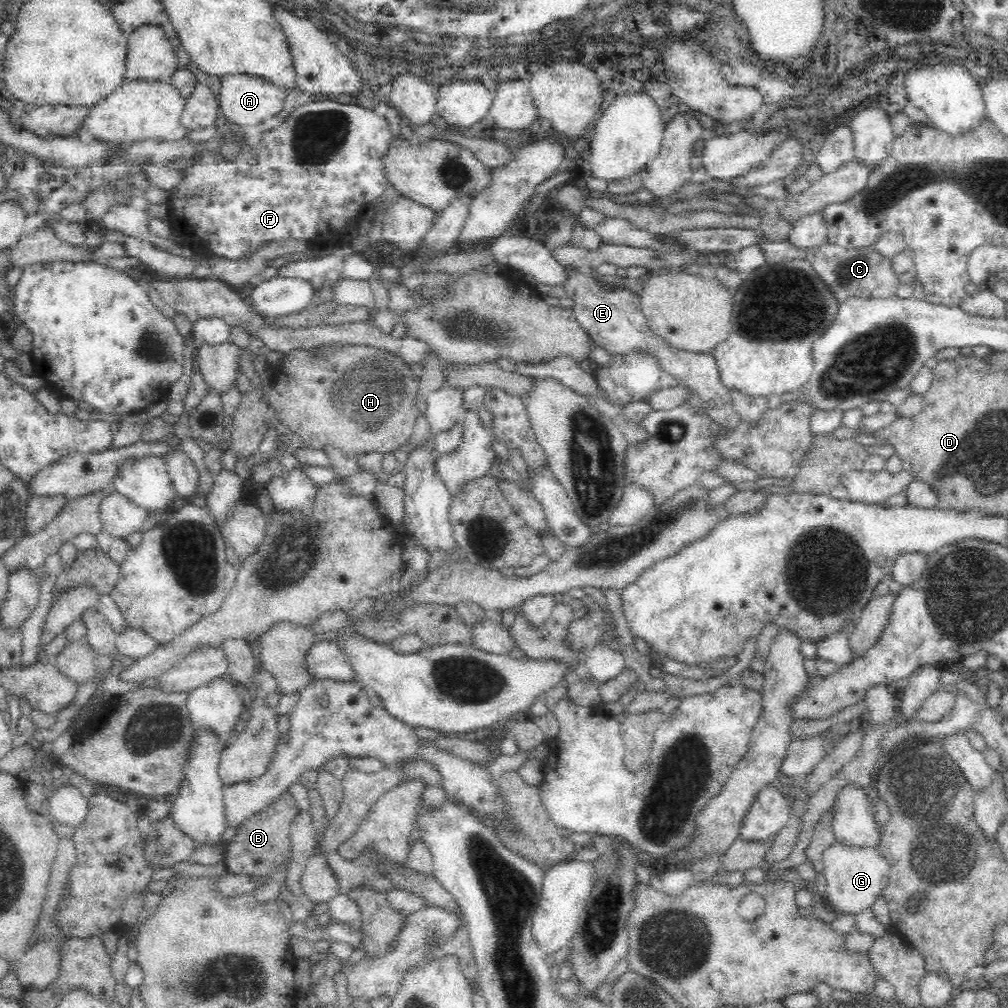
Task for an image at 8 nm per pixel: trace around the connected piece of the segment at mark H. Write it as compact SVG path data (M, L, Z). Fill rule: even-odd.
M330 345L327 350L329 355L325 359L316 359L310 351L300 349L287 354L286 362L279 370L284 374L284 384L271 381L270 401L274 404L273 408L263 403L261 390L249 388L245 392L234 412L231 438L227 441L228 449L232 448L234 455L250 457L257 450L262 436L269 429L265 423L267 417L277 418L289 433L298 434L307 447L323 450L325 445L331 445L346 457L356 458L373 452L393 453L410 438L418 417L414 406L418 390L416 383L420 379L412 375L412 367L402 358L376 347Z

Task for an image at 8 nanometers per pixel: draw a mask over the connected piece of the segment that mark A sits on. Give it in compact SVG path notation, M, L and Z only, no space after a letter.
M233 74L221 77L221 89L218 91L217 100L220 110L230 123L238 126L258 126L270 116L281 114L284 108L286 92L262 79L246 74Z

